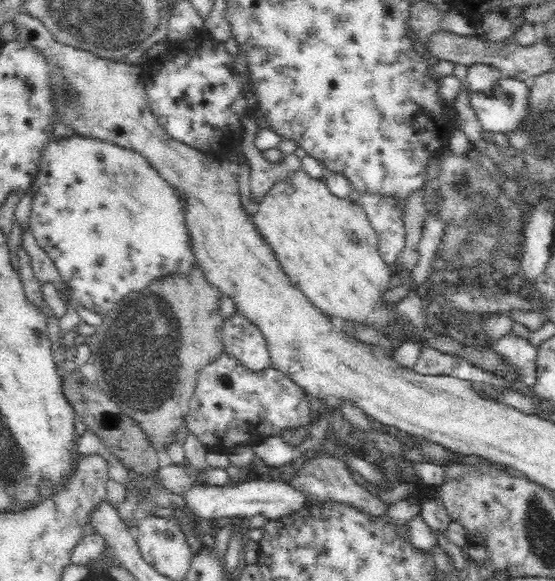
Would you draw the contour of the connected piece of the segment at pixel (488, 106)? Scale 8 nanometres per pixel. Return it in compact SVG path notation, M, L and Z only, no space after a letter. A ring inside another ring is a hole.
M503 76L489 92L465 91L465 104L475 112L481 129L511 131L525 114L527 91L524 80Z

